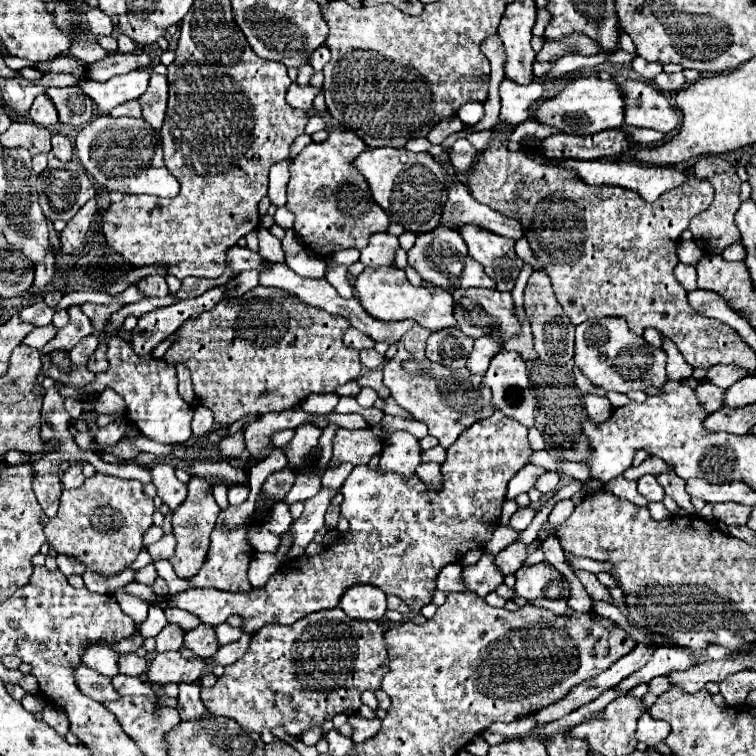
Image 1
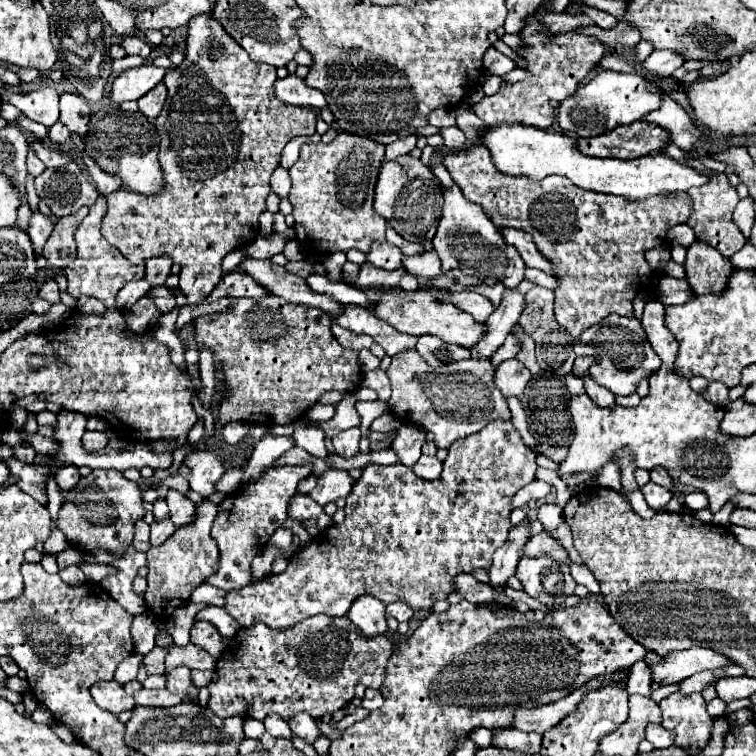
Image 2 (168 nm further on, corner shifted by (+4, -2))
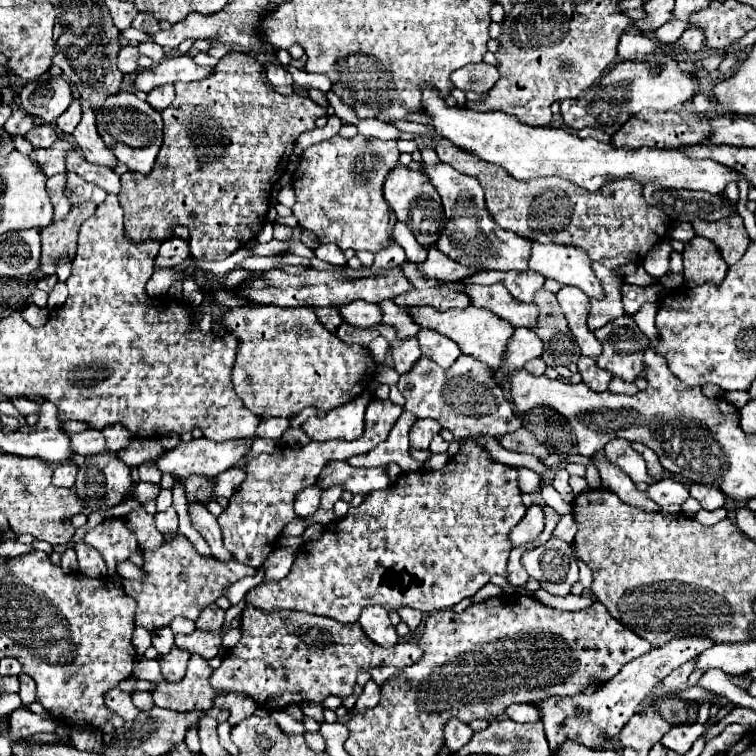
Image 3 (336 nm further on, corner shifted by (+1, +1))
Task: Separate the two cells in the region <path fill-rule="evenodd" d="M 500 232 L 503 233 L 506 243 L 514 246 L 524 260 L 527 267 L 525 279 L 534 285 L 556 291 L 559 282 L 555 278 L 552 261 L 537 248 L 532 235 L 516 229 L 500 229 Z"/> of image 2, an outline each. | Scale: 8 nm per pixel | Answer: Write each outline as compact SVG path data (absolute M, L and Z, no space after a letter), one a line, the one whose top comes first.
M500 229L500 232L503 233L506 243L518 250L526 267L541 270L545 274L555 275L552 261L548 260L547 256L537 248L532 235L516 229Z
M530 267L525 269L525 279L533 282L534 285L540 285L552 291L556 291L559 286L558 279L555 278L555 275L545 274L541 270Z

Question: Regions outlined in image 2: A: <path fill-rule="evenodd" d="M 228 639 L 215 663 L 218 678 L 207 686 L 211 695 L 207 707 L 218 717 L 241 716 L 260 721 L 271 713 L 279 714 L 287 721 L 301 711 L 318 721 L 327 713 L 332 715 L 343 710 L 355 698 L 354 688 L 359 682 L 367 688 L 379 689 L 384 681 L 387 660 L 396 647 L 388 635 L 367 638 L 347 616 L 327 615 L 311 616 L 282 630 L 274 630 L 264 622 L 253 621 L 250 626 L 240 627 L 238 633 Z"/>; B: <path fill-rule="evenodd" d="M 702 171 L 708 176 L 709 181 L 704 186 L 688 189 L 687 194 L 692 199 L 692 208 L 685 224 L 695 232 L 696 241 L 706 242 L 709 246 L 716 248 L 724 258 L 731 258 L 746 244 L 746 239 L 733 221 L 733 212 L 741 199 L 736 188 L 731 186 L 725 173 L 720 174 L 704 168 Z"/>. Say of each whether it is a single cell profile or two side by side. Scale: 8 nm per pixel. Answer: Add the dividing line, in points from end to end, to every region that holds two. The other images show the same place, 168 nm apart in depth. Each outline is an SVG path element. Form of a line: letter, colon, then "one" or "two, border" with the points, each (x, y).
A: one
B: one

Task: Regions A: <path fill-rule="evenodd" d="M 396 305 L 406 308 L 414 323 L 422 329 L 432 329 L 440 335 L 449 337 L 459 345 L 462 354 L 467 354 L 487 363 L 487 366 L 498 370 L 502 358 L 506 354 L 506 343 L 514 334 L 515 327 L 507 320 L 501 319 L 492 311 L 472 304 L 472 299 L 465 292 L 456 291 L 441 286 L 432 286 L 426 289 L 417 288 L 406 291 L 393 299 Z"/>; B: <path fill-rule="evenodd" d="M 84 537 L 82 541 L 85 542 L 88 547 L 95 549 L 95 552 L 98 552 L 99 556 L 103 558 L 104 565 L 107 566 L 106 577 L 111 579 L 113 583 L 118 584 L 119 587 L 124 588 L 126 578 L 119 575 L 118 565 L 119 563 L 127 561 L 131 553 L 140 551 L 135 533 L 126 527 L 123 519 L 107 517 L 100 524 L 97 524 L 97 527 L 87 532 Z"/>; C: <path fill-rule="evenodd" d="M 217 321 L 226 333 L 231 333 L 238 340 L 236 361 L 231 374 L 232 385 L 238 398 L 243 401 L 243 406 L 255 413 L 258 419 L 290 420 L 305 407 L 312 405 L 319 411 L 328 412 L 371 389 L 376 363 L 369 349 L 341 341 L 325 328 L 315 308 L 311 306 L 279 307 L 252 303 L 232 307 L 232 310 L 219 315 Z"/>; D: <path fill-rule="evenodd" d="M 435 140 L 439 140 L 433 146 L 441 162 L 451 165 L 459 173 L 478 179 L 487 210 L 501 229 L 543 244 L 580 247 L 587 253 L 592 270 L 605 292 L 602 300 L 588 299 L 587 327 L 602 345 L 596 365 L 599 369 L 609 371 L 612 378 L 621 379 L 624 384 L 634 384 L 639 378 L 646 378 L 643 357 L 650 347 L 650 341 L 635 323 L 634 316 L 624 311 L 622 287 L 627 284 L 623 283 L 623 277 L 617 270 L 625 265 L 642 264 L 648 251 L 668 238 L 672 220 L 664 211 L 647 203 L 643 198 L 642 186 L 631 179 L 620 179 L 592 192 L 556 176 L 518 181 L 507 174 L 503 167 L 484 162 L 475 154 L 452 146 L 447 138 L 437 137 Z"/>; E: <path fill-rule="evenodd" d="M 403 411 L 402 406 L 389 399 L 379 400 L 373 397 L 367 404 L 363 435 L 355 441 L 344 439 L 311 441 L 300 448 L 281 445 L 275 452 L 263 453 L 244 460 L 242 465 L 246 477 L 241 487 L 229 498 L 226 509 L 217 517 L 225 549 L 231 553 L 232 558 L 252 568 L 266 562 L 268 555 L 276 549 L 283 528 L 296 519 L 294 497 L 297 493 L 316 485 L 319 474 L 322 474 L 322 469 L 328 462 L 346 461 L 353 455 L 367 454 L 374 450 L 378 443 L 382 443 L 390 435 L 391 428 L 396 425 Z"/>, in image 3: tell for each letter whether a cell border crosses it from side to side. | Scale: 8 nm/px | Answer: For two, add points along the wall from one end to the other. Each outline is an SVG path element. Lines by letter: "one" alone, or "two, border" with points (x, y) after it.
A: two, border (471, 304), (462, 308), (452, 307), (442, 310), (430, 305), (414, 305), (406, 308)
B: one
C: one
D: two, border (625, 314), (603, 324), (594, 332)
E: one

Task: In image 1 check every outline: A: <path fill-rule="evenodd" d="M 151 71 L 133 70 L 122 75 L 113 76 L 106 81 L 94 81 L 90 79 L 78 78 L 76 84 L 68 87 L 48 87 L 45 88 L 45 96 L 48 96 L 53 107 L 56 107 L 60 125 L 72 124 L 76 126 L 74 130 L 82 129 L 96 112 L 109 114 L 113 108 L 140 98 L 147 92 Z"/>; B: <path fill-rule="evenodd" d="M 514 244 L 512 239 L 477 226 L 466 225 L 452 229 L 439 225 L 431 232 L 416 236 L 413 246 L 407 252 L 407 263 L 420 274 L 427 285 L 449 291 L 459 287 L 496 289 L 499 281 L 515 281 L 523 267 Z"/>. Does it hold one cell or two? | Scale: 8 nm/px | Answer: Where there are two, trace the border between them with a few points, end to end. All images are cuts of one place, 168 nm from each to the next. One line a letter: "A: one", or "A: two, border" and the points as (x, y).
A: two, border (74, 86), (79, 88), (92, 101), (96, 111)
B: two, border (458, 229), (457, 231), (467, 248), (467, 253), (496, 282)

